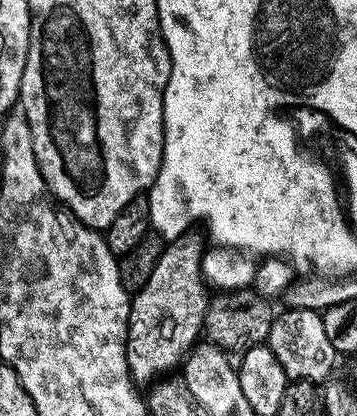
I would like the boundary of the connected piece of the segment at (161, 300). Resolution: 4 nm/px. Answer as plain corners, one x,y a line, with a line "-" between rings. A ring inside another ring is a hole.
189,230
177,240
165,243
158,266
154,266
150,278
146,278
146,286
134,293
128,305
126,362
132,382
137,386
151,385
175,373
201,339
210,288
200,272
206,244
194,233

